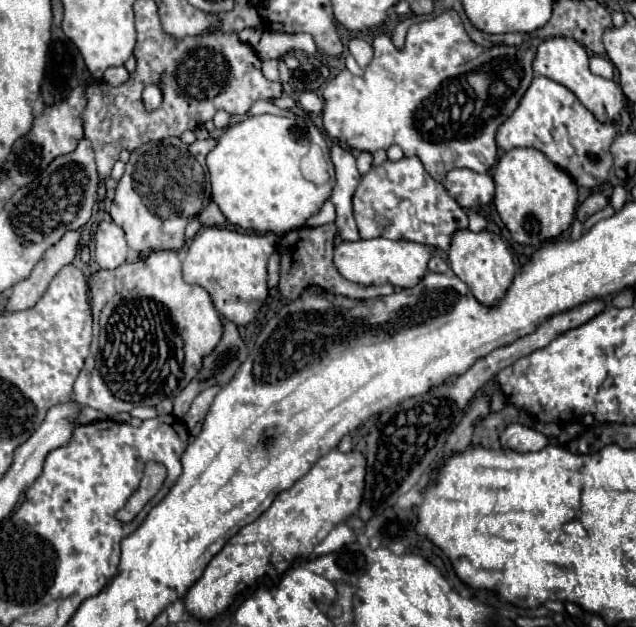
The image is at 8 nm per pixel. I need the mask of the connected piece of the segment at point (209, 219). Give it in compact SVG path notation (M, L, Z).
M210 201L210 205L198 215L198 219L206 225L206 227L216 227L216 225L224 225L226 217L222 215L222 211L218 209L218 205L214 201Z

